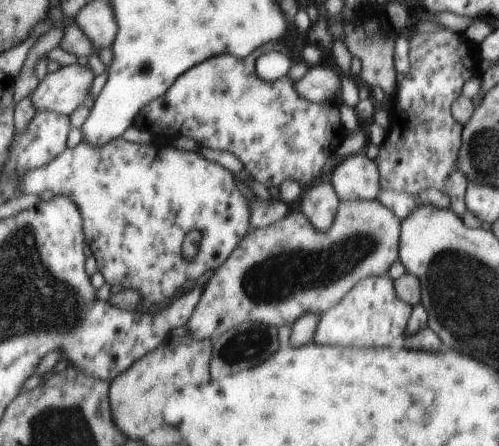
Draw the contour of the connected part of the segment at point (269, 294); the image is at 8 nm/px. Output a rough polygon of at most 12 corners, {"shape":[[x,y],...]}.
{"shape":[[341,201],[251,228],[186,323],[195,340],[329,312],[399,258],[399,218]]}

